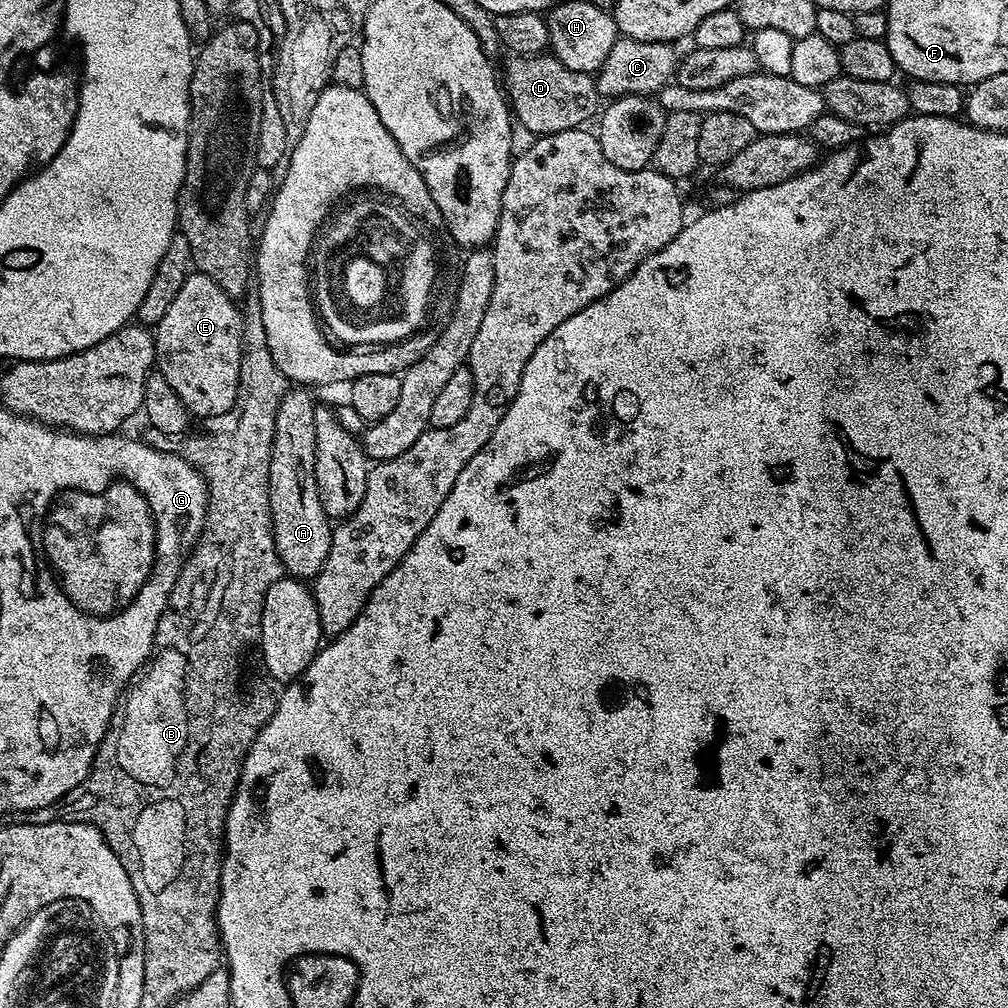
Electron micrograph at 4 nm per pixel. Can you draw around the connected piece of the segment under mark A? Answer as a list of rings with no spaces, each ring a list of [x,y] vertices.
[[[292,386],[288,393],[280,399],[278,418],[274,422],[274,442],[270,454],[270,514],[272,515],[273,542],[276,543],[277,556],[283,564],[287,575],[297,578],[314,578],[322,570],[326,562],[326,554],[330,554],[330,538],[334,527],[333,521],[326,514],[320,501],[320,491],[316,481],[314,462],[316,461],[316,417],[317,405],[312,404],[312,396],[307,387]]]

